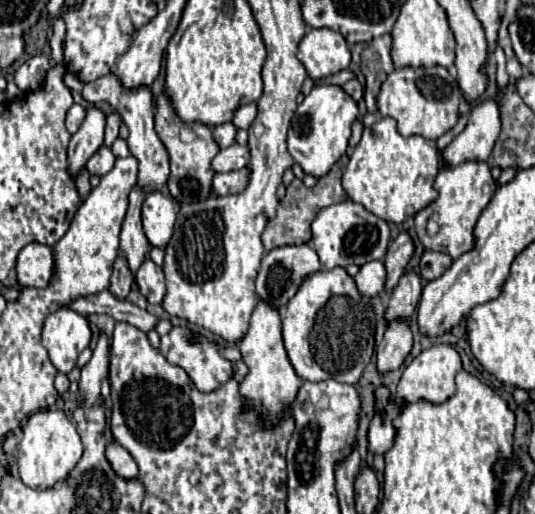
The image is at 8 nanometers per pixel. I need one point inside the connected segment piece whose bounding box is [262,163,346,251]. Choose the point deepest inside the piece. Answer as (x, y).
(291, 226)

